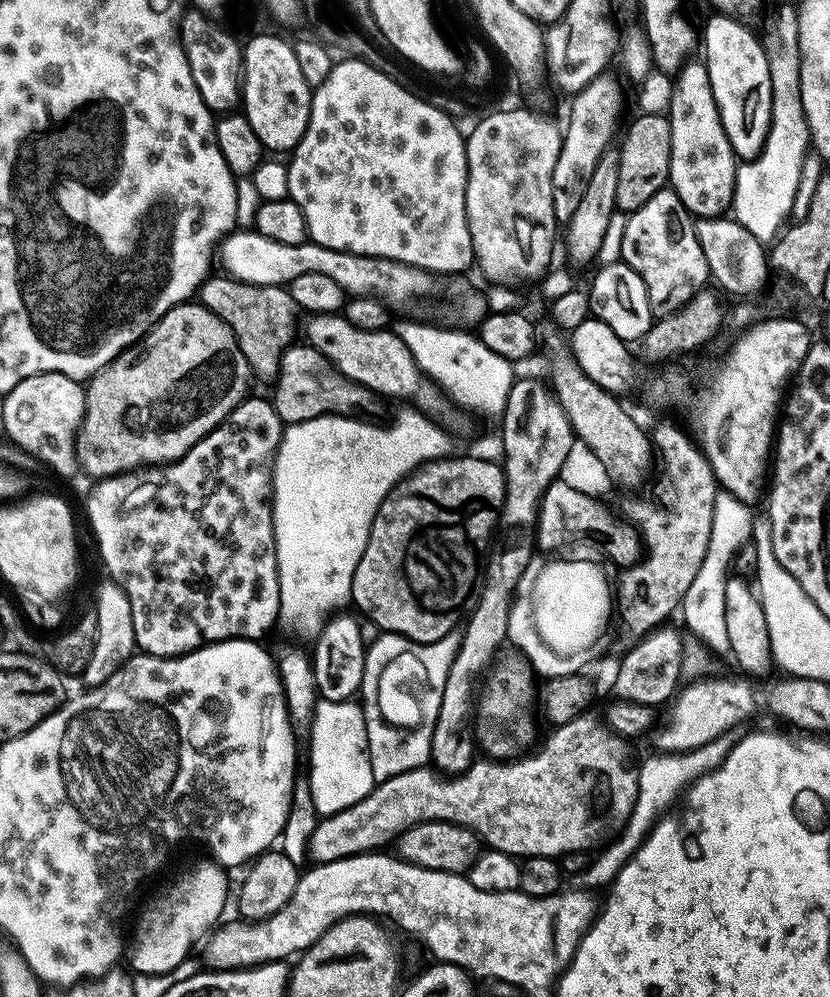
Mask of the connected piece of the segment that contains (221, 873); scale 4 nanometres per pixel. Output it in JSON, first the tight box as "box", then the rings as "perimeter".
{"box":[126,858,229,976],"perimeter":[[[204,858],[201,864],[188,868],[177,880],[172,880],[144,909],[136,920],[136,933],[130,936],[130,947],[126,960],[132,963],[133,973],[141,972],[144,976],[164,976],[167,972],[176,972],[183,960],[193,955],[192,947],[199,945],[221,923],[220,915],[224,912],[224,903],[228,900],[229,873],[211,859]]]}

